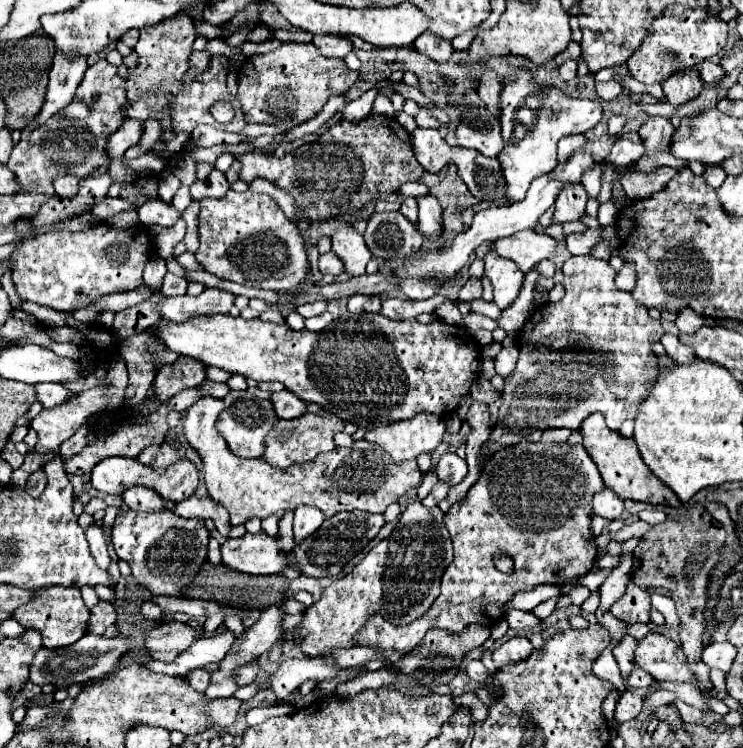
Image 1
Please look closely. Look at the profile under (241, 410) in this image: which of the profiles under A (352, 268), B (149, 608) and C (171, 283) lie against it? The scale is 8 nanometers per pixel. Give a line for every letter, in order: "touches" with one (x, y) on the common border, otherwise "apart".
A: apart
B: apart
C: apart

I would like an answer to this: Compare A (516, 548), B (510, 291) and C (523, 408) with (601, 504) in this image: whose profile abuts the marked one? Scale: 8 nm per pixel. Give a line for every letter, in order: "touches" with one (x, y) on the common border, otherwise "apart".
A: touches (592, 497)
B: apart
C: apart

